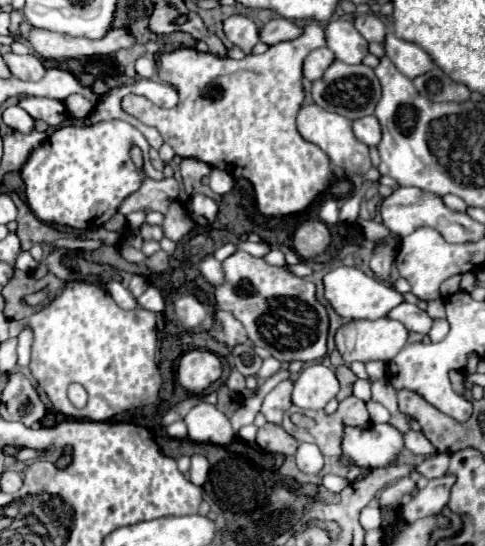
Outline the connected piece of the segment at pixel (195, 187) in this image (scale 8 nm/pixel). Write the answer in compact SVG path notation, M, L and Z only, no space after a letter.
M181 160L181 176L183 176L183 184L185 184L185 192L191 194L205 194L209 198L215 200L215 192L205 186L201 180L203 176L209 176L211 168L207 164L201 164L199 160Z

